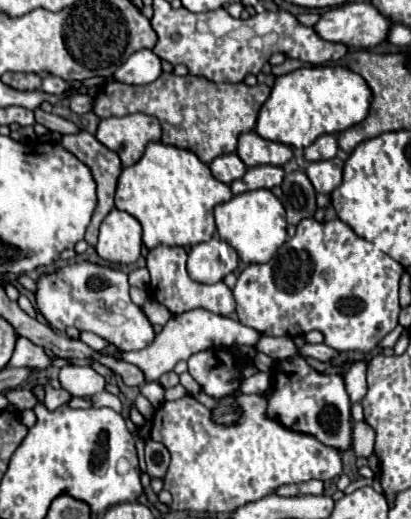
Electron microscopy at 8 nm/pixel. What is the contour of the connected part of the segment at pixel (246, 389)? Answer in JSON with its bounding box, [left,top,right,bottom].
[241,373,271,393]

